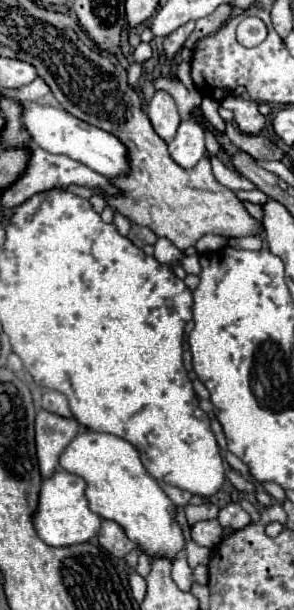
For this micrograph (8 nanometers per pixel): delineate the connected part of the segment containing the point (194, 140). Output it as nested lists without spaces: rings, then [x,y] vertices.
[[[184,120],[178,126],[176,138],[172,142],[168,142],[168,150],[170,150],[170,156],[174,158],[174,162],[180,164],[182,168],[196,166],[198,160],[206,154],[204,130],[200,128],[200,124]]]

